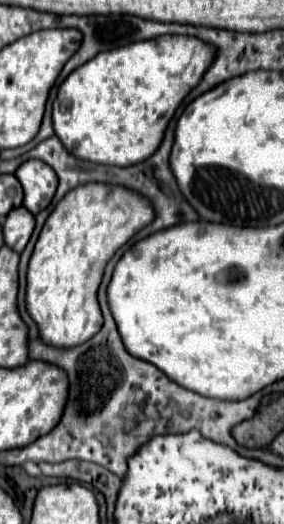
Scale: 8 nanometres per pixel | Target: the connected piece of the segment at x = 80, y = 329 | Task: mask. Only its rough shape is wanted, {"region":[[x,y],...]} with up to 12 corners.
{"region":[[120,185],[72,189],[26,275],[44,345],[100,331],[106,263],[154,219]]}

